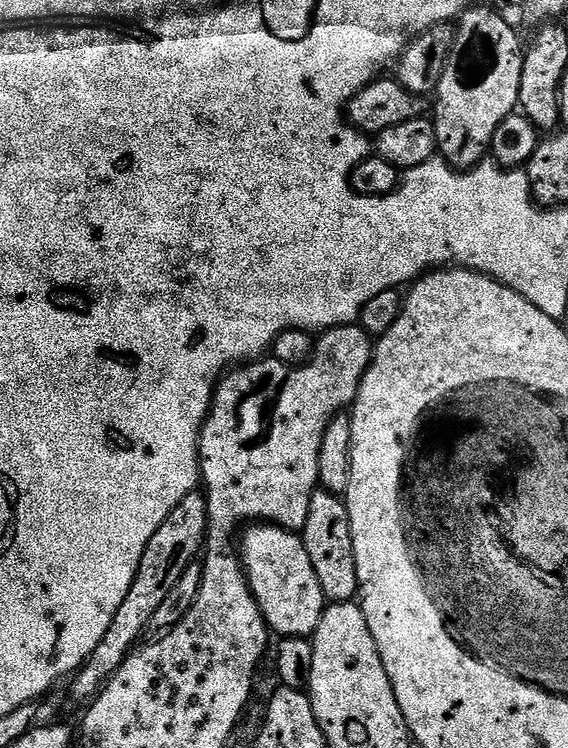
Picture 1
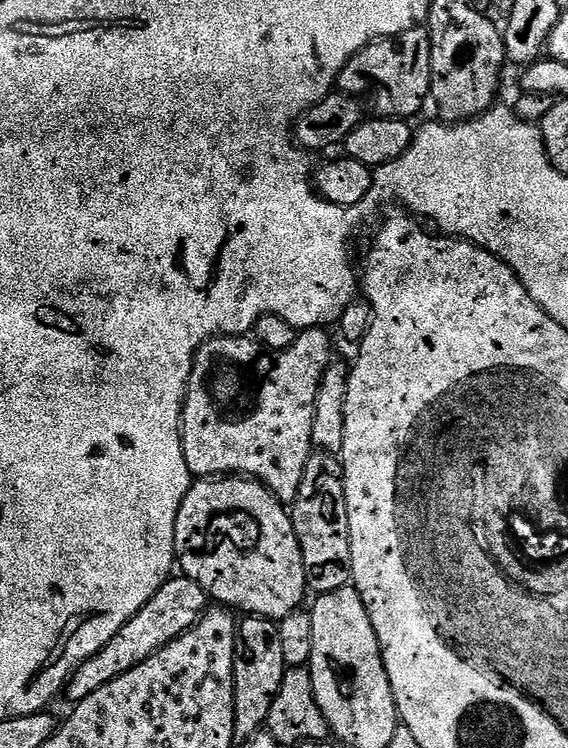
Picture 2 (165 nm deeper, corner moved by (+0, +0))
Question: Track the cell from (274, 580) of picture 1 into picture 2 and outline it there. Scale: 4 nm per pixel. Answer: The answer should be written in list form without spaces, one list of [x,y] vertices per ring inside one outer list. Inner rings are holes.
[[[200,478],[193,483],[192,489],[186,494],[186,498],[182,498],[182,506],[178,510],[176,564],[183,575],[188,576],[194,582],[198,582],[198,586],[202,586],[202,590],[208,596],[209,601],[229,610],[235,610],[240,614],[265,616],[268,620],[279,622],[286,619],[290,613],[297,611],[303,605],[300,603],[303,602],[304,596],[309,595],[308,583],[306,582],[306,566],[302,562],[302,550],[298,546],[298,538],[294,534],[289,509],[281,504],[280,499],[265,484],[251,478]]]

